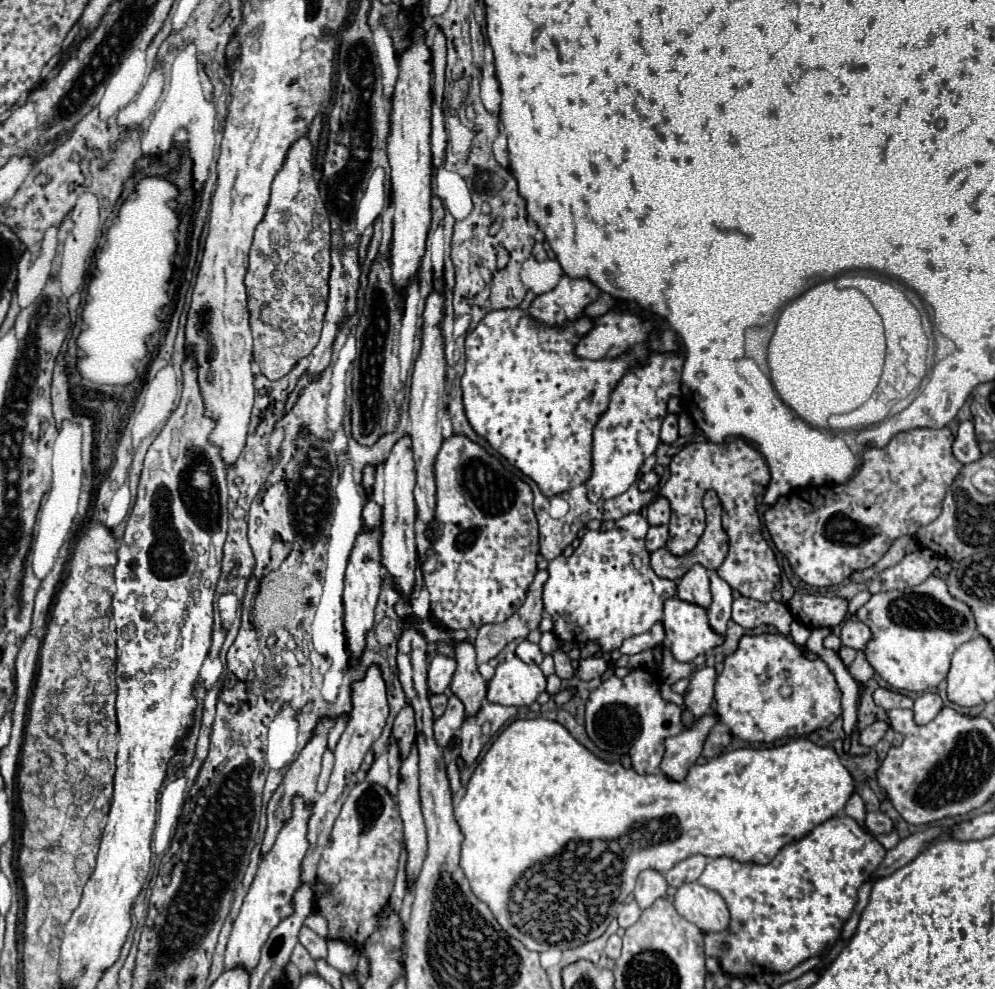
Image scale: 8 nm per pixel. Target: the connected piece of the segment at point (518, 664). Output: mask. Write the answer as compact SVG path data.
M512 658L496 666L486 700L502 706L530 706L546 690L546 676L536 664Z

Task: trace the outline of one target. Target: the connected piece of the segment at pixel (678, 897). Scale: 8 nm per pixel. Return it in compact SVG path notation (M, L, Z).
M698 882L682 884L674 894L676 912L702 932L720 932L728 928L730 914L726 902Z

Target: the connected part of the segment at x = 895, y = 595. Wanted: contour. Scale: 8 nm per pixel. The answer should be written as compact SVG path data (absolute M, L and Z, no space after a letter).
M938 576L918 586L870 596L856 618L872 632L864 650L866 660L890 686L910 692L934 690L948 676L954 650L978 634L970 606L950 596L946 582Z

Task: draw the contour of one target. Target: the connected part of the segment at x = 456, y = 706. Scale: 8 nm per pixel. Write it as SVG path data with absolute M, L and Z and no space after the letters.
M450 696L446 712L434 722L434 736L438 740L438 746L446 748L452 736L460 730L462 722L464 722L464 704L458 700L458 696Z

